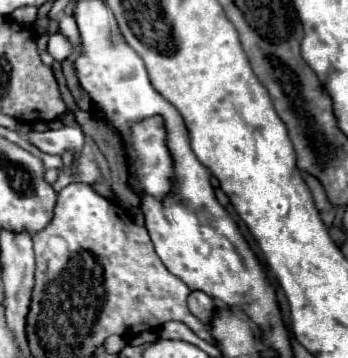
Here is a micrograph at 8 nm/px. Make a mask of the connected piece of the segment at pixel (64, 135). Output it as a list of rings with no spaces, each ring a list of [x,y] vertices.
[[[30,127],[26,137],[32,145],[52,155],[62,155],[66,149],[72,149],[74,157],[78,157],[84,145],[84,133],[78,127],[62,127],[58,131],[36,131]]]

